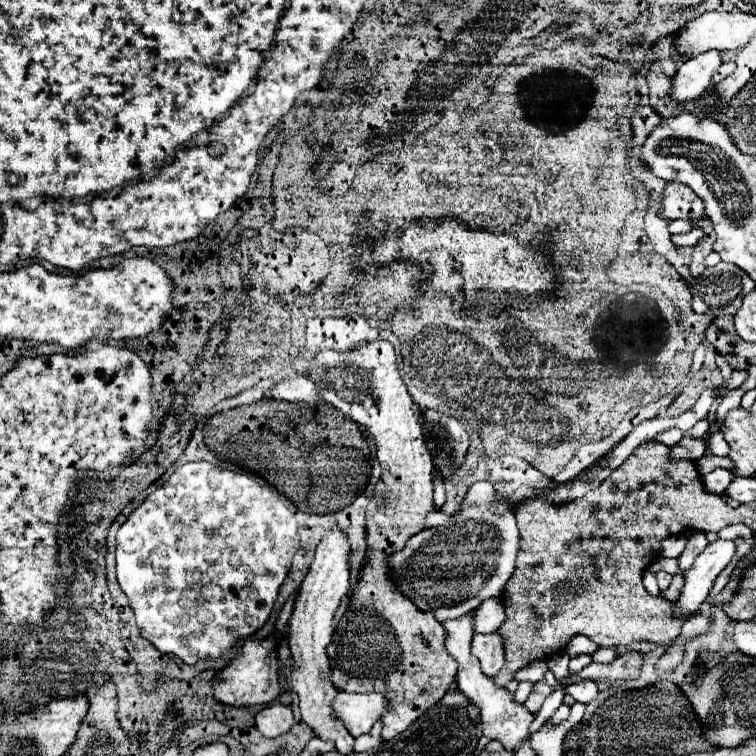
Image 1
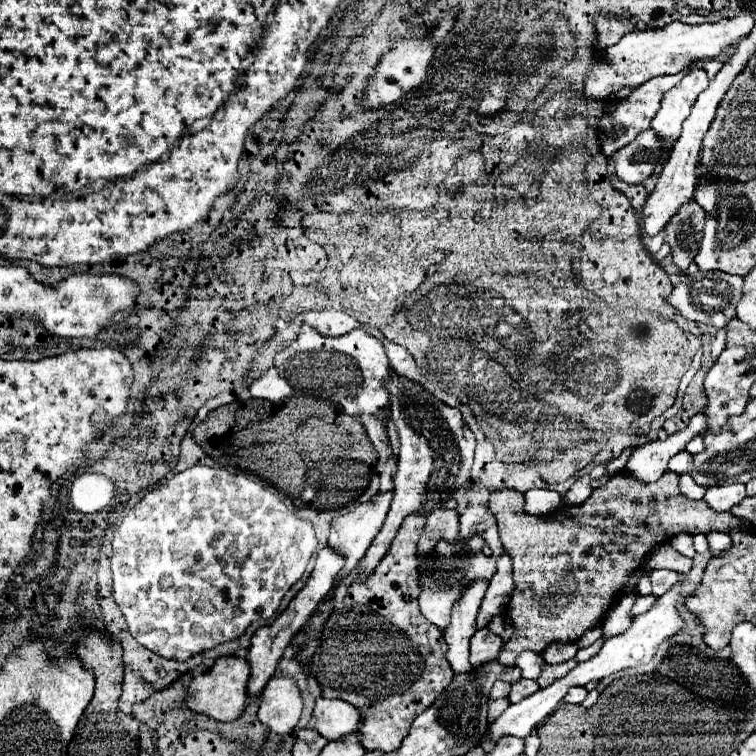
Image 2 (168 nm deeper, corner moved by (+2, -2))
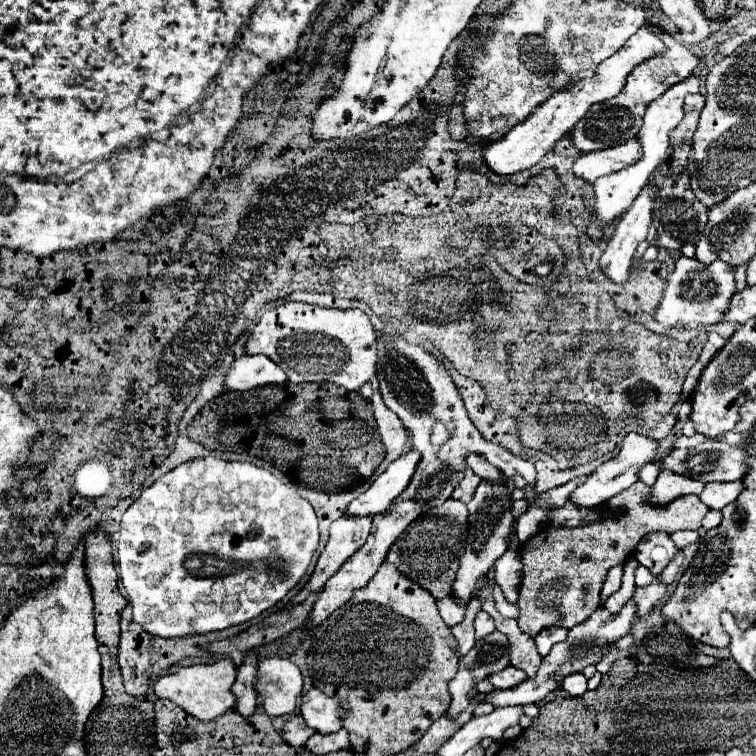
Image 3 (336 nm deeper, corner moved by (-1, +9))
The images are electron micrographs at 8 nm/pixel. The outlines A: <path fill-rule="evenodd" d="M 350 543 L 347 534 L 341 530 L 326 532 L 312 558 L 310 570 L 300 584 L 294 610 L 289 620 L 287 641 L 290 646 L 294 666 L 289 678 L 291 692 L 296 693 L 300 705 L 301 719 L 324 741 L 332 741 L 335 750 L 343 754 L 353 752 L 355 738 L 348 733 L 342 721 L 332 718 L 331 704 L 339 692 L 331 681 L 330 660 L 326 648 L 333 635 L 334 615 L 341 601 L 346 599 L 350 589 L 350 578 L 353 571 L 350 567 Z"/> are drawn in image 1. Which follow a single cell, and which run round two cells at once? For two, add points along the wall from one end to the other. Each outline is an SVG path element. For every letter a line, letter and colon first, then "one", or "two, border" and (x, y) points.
A: one

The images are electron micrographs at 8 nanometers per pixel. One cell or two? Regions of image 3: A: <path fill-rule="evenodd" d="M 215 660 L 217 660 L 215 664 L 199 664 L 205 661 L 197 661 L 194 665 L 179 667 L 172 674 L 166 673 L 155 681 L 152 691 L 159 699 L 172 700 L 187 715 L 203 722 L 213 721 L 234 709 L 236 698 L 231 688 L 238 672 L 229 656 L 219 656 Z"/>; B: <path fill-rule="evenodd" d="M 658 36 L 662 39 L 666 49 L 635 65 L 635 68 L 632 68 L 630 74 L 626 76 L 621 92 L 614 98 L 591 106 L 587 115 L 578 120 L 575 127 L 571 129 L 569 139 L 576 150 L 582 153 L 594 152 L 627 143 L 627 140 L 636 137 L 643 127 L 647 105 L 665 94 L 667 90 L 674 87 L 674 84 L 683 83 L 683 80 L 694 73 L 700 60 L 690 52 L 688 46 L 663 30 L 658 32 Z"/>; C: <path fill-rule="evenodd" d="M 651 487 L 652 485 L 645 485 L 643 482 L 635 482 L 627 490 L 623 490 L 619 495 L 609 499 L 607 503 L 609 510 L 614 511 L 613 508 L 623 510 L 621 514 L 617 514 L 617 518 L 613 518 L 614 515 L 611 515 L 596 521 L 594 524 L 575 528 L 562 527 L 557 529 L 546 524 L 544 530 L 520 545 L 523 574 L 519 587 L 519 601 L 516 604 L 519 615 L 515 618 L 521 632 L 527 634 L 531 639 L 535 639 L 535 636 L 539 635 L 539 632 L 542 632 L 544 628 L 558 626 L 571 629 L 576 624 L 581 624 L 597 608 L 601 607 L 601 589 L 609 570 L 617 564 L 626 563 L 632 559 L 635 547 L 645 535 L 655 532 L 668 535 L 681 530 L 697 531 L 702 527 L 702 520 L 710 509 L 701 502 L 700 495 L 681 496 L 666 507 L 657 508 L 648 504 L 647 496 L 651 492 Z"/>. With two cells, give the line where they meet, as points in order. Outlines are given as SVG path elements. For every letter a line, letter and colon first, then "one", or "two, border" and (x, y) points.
A: one
B: one
C: one

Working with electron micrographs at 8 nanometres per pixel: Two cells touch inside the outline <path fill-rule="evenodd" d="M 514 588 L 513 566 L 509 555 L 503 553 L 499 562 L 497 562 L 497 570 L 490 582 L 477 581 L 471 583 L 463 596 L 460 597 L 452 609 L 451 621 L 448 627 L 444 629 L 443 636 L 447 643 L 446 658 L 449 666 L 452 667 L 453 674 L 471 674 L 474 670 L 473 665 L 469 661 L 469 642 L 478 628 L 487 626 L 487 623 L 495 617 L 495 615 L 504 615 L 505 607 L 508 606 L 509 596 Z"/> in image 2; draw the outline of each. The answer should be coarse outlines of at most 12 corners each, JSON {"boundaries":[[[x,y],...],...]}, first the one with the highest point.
{"boundaries":[[[505,552],[488,582],[479,628],[504,615],[513,588],[512,560]],[[488,582],[471,583],[443,636],[455,675],[471,674],[469,642]]]}

